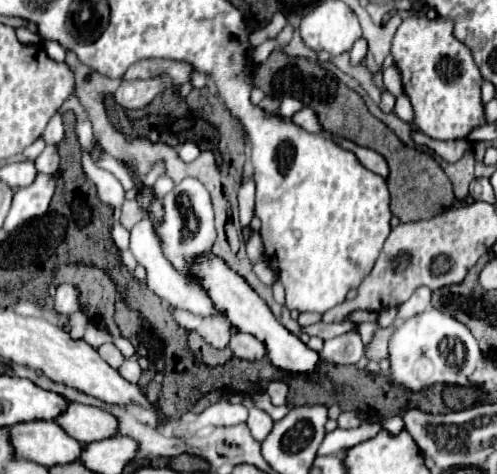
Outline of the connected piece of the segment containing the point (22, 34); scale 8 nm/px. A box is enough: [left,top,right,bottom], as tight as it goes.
[16,27,42,45]

